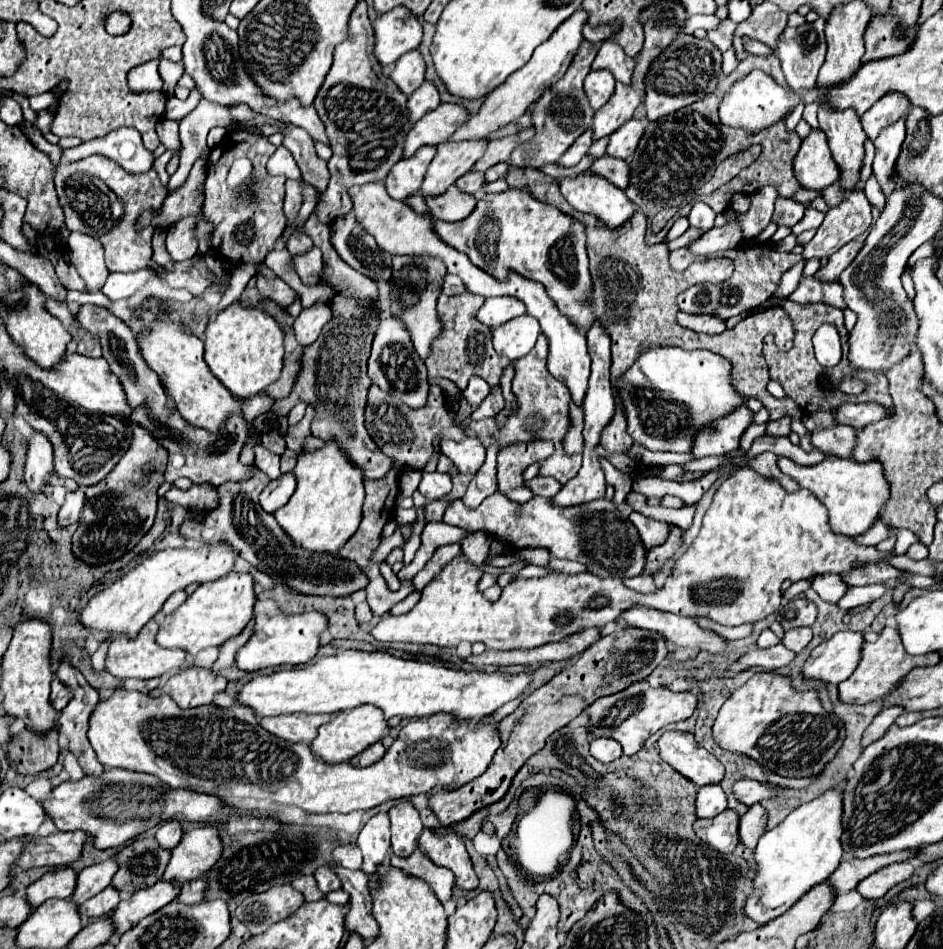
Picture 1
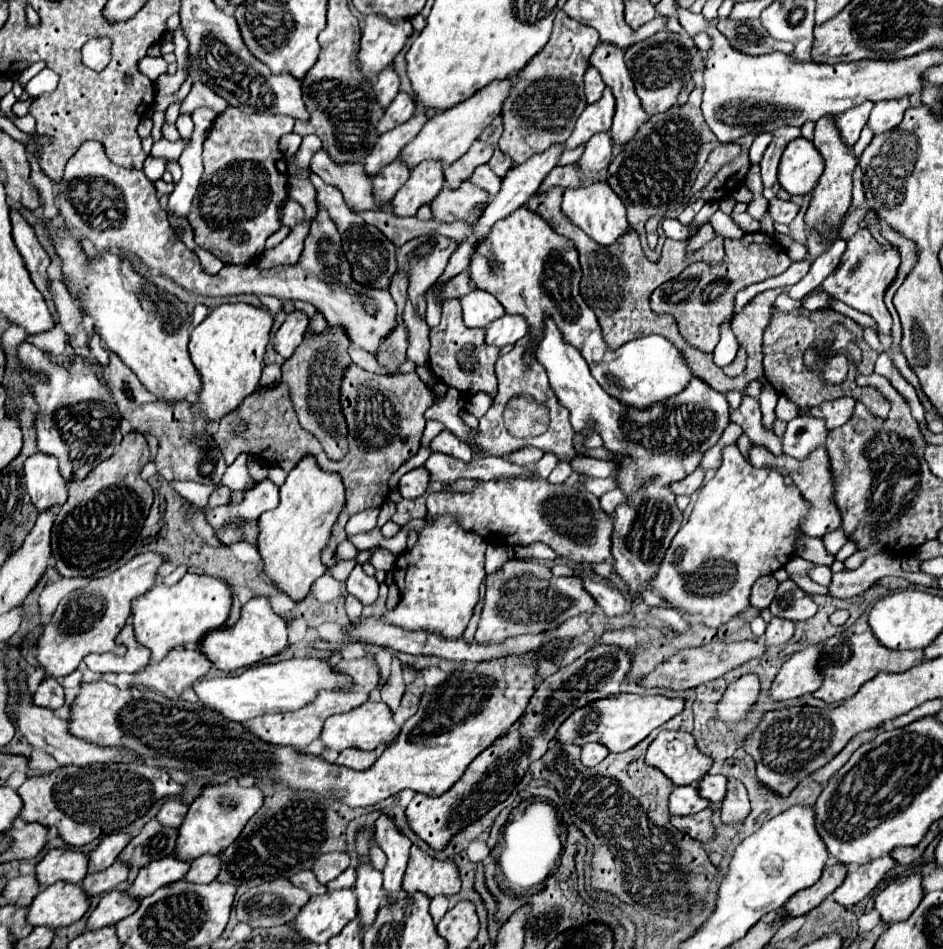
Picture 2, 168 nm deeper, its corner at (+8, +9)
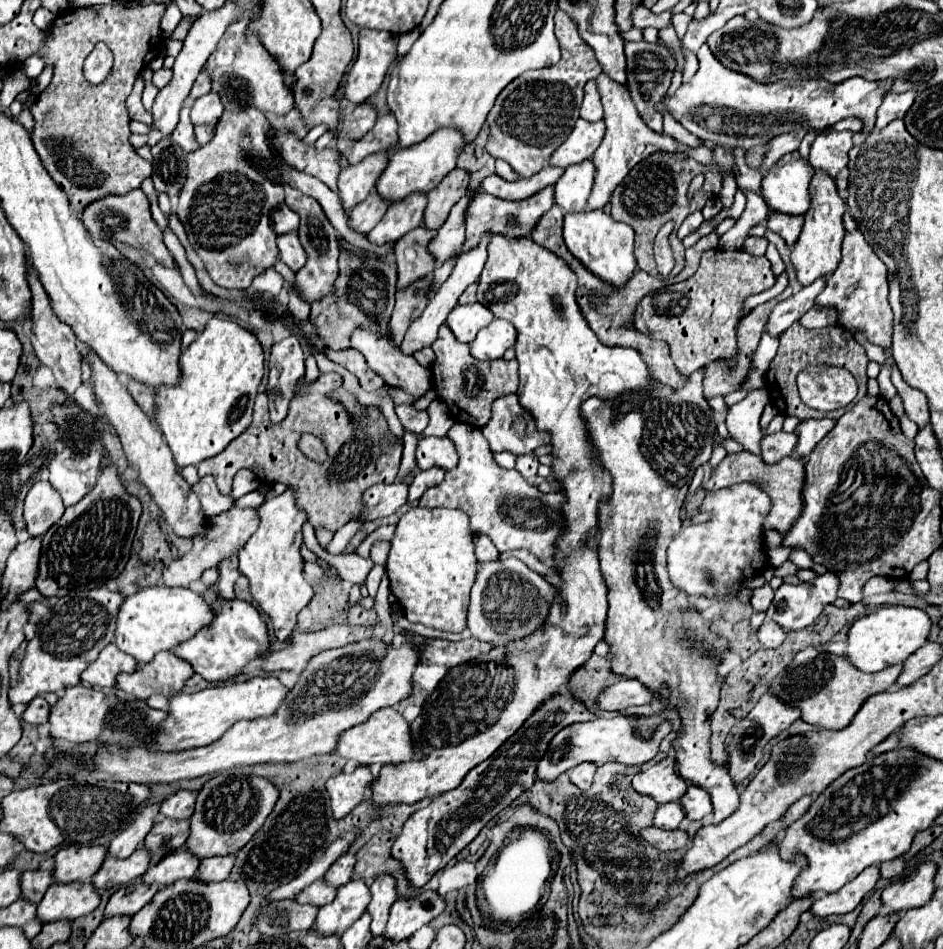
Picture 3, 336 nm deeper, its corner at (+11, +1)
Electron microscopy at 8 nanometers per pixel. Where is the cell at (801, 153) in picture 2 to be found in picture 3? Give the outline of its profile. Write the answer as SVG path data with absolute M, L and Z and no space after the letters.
M798 151L784 155L762 181L762 197L770 211L804 215L808 209L808 187L814 177L810 163Z

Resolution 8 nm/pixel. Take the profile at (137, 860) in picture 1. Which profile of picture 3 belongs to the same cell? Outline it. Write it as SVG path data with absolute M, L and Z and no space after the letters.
M174 819L158 821L144 839L144 847L146 851L150 851L152 861L158 863L166 855L180 849L188 839L188 831L190 831L188 821L174 821Z

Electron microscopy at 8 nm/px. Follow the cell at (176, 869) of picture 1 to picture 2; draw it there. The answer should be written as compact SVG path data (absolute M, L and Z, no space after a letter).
M231 777L223 785L209 785L203 789L203 793L191 803L189 813L185 815L183 825L179 827L179 839L177 839L177 857L193 861L205 853L219 855L223 853L245 829L249 819L261 809L263 805L263 791L257 785L243 787L237 783L237 777Z

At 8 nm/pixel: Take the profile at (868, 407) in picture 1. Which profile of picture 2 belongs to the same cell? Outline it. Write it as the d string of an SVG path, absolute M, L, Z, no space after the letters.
M843 397L837 401L827 401L817 407L811 407L809 415L823 419L827 429L835 429L835 427L841 427L845 421L849 421L849 417L853 413L853 405L855 405L855 401L851 397Z

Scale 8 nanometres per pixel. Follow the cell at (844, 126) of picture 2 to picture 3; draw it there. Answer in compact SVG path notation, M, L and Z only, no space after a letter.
M822 131L810 149L810 165L814 169L824 169L832 177L838 175L842 167L848 163L848 151L852 149L854 133L846 131Z

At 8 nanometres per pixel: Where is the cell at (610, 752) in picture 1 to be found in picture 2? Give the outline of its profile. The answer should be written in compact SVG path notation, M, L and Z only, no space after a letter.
M589 743L581 749L581 763L585 767L595 767L597 763L601 763L605 757L607 757L607 749L603 745L597 745L597 743Z

